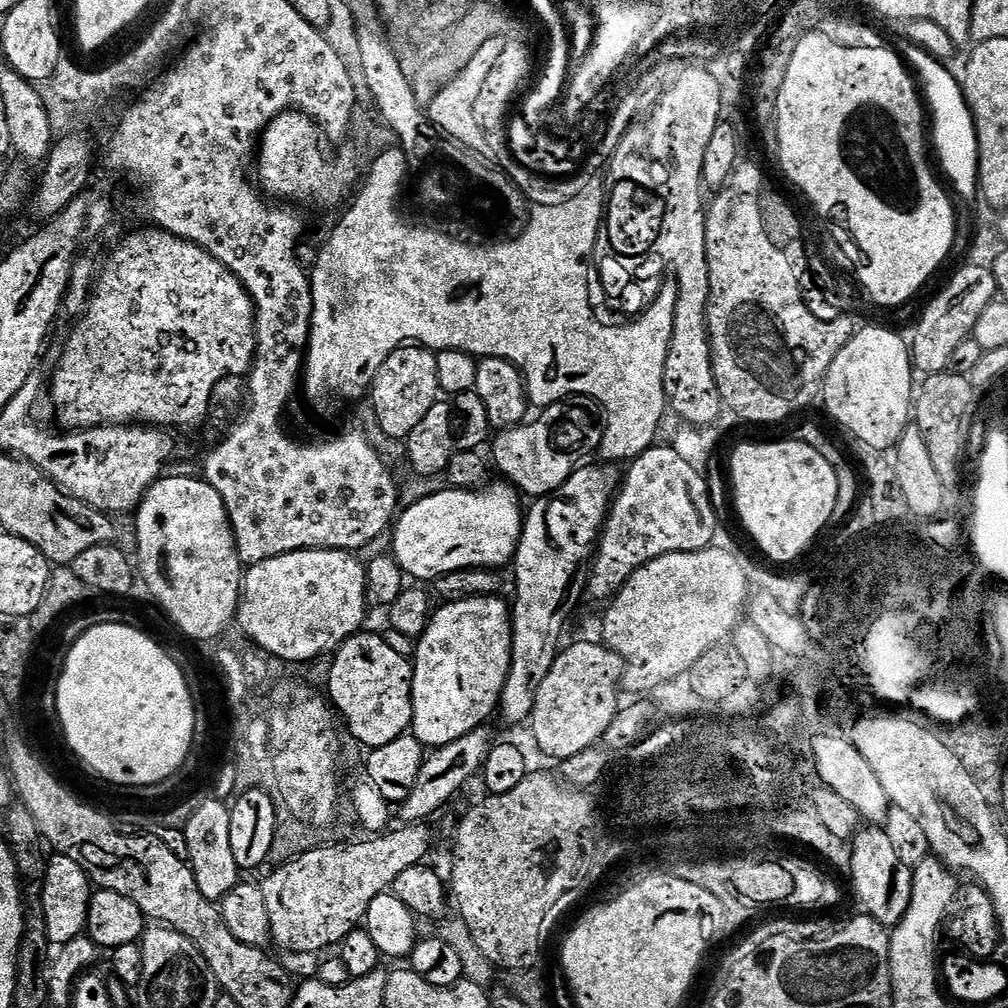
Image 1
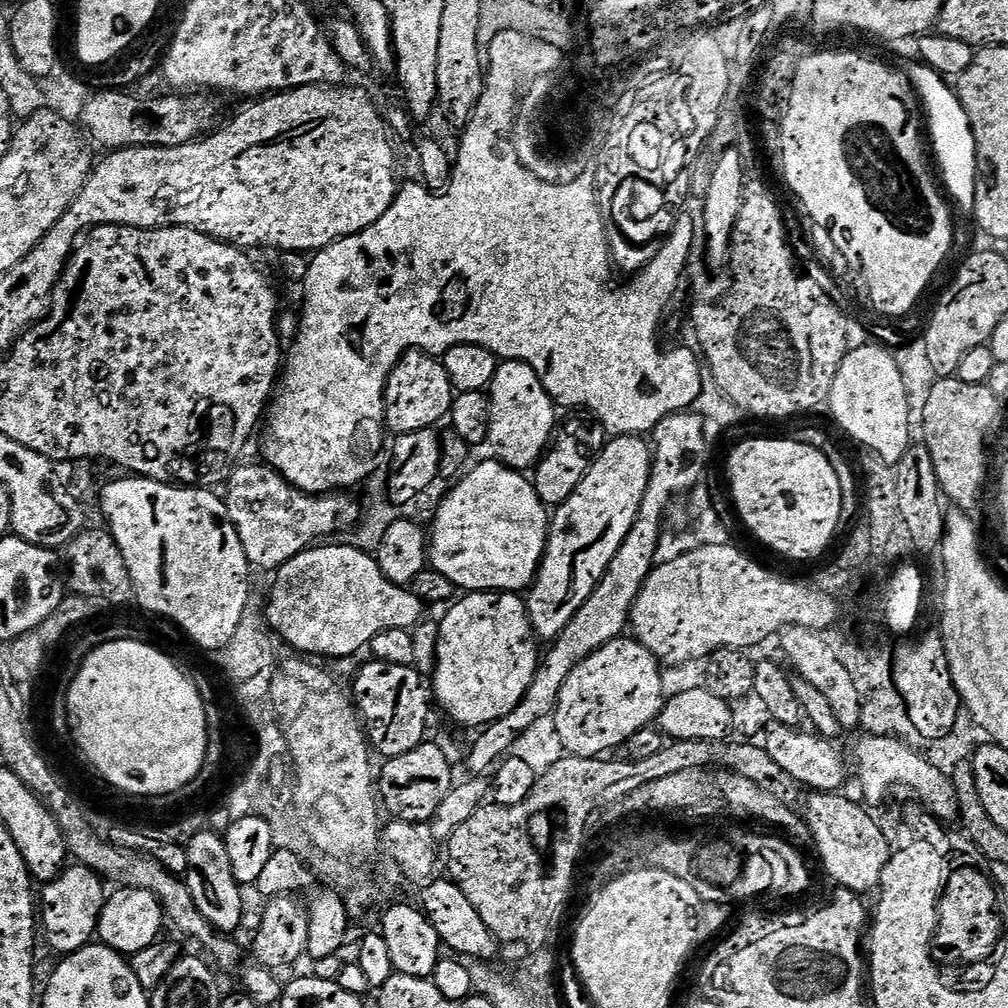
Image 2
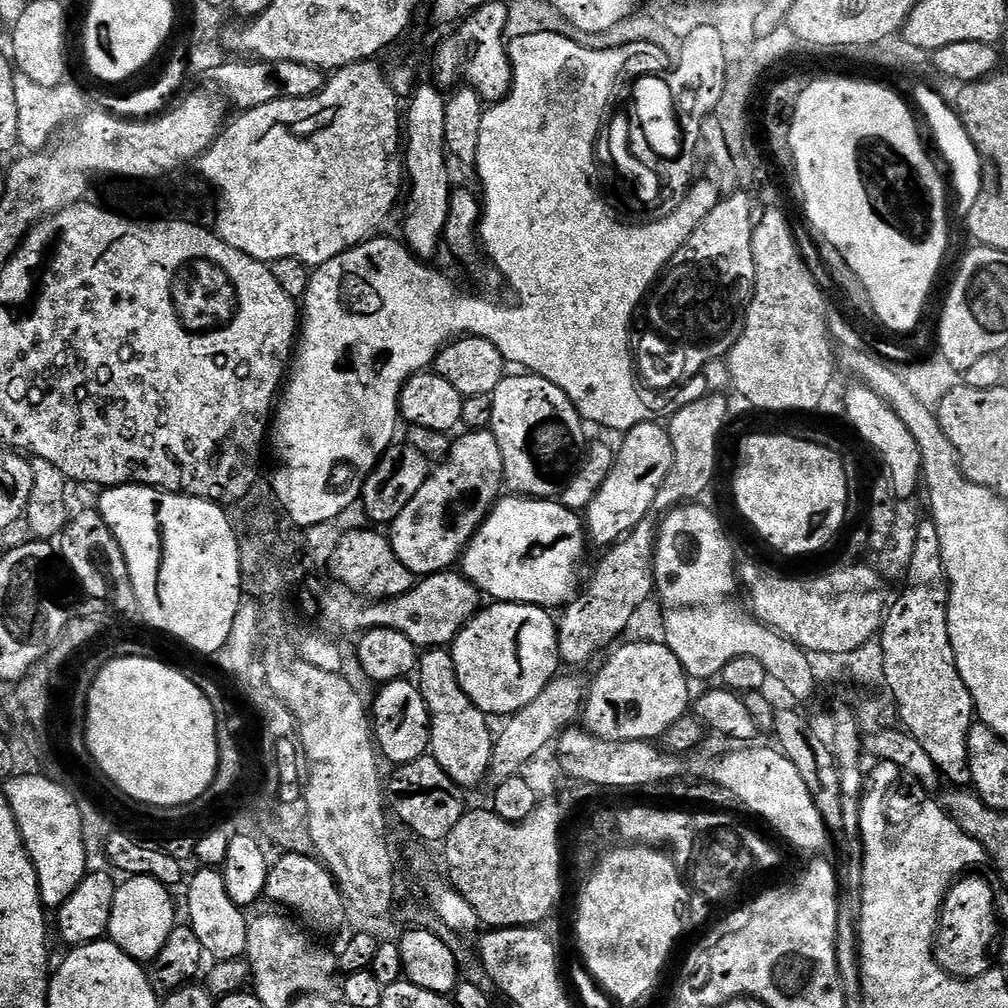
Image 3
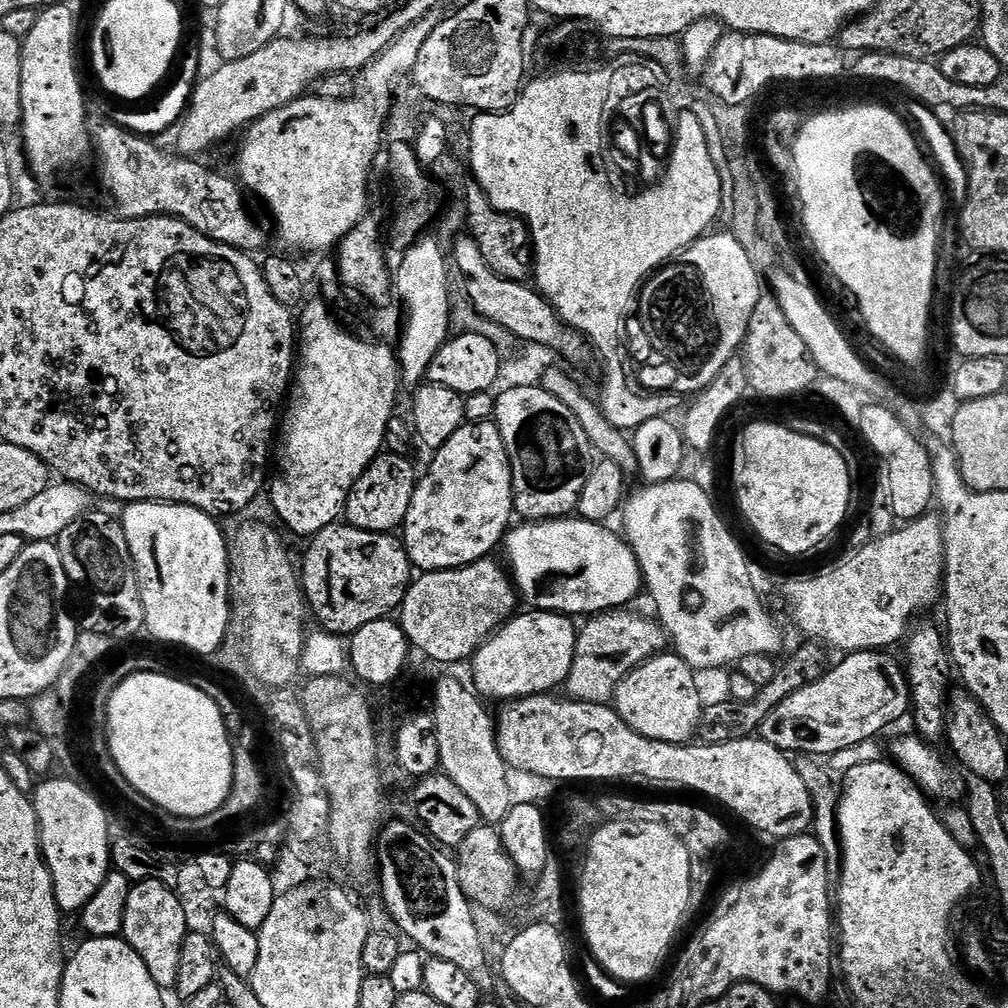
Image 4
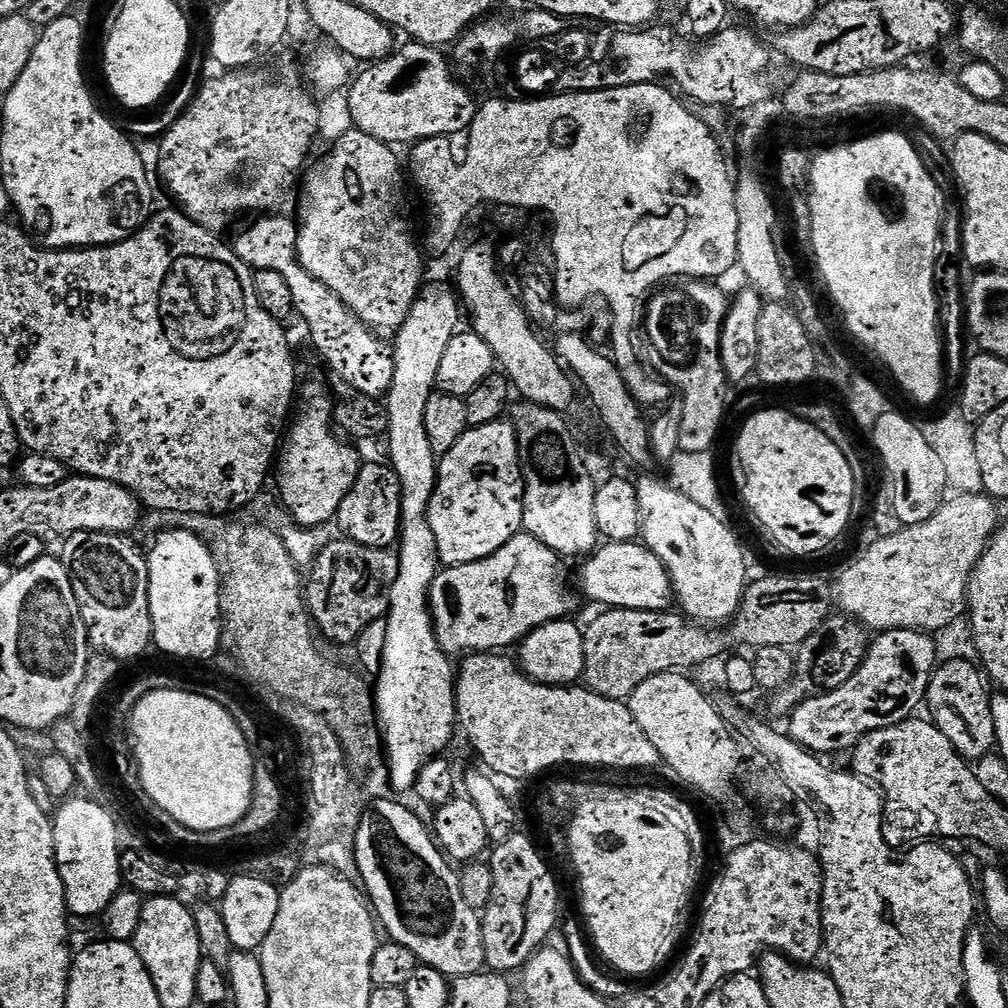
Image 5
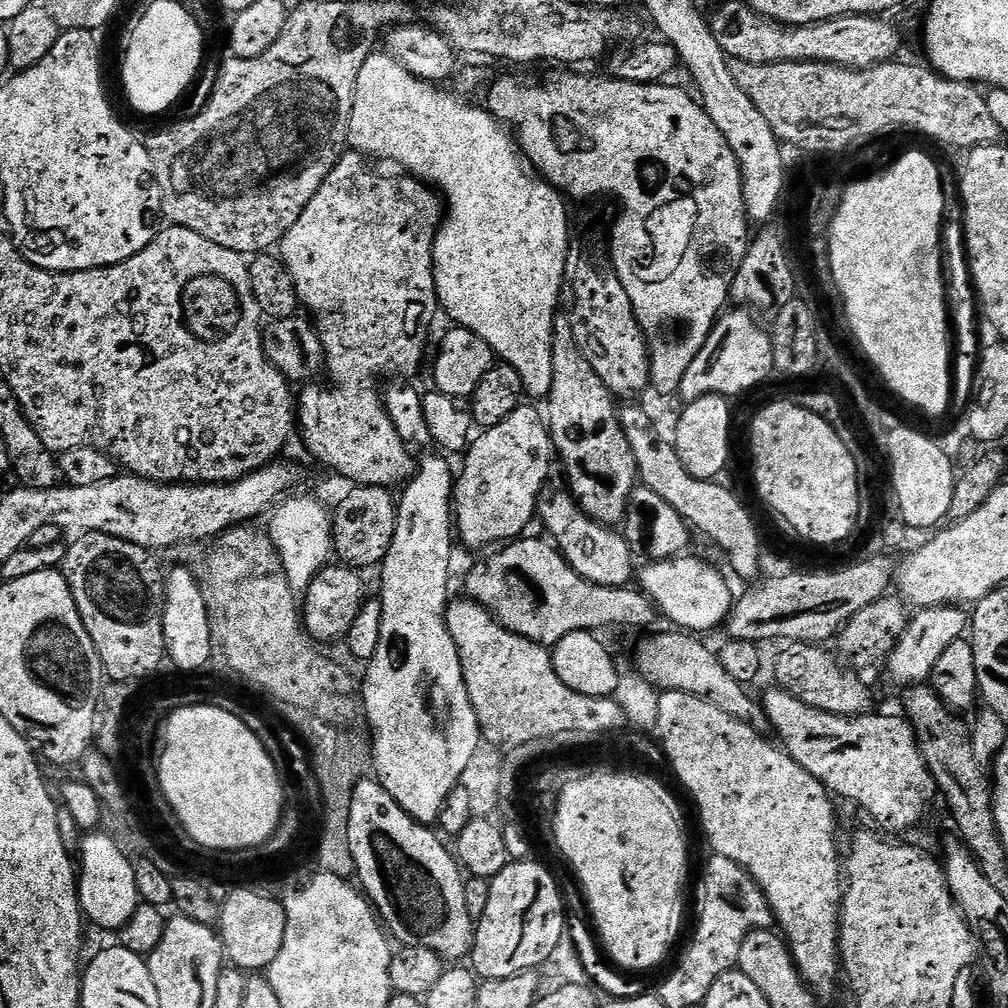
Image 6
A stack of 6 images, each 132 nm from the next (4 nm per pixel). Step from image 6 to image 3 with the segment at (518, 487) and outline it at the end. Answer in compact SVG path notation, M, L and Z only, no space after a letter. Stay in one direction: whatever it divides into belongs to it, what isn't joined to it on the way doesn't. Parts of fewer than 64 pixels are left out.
M485 430L465 431L463 435L460 441L451 445L448 456L429 475L422 490L410 498L410 506L406 506L390 525L394 554L398 554L398 562L402 562L413 577L423 578L449 571L455 565L452 563L461 559L493 504L501 499L505 487L504 463L494 434Z

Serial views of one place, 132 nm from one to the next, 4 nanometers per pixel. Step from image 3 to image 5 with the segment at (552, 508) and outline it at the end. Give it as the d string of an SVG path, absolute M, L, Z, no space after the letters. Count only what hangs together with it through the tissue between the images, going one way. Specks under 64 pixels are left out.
M608 542L597 547L596 551L583 561L584 569L580 572L579 591L592 600L601 600L608 608L644 608L648 612L667 612L673 607L674 593L672 579L663 562L640 542Z

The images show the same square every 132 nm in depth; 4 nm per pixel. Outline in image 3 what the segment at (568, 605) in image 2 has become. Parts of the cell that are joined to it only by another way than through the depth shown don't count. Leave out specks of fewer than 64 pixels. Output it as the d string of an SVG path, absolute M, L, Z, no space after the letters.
M649 422L634 426L623 433L624 440L615 449L616 461L602 484L602 490L594 496L594 502L586 509L586 532L596 544L611 546L635 530L638 522L649 519L654 509L654 498L670 474L674 462L674 450L668 429L663 423Z

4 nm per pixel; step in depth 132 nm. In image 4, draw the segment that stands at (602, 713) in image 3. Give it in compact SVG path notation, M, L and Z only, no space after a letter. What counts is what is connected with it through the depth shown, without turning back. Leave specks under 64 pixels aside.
M657 654L620 683L614 697L616 713L630 730L646 738L667 744L689 743L699 733L700 718L706 707L705 701L700 701L696 679L697 673L682 657Z

